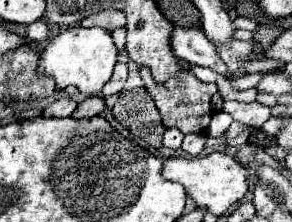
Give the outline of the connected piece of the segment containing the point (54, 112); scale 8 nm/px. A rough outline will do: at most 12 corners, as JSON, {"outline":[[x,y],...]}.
{"outline":[[57,99],[43,109],[43,117],[71,117],[75,99]]}

